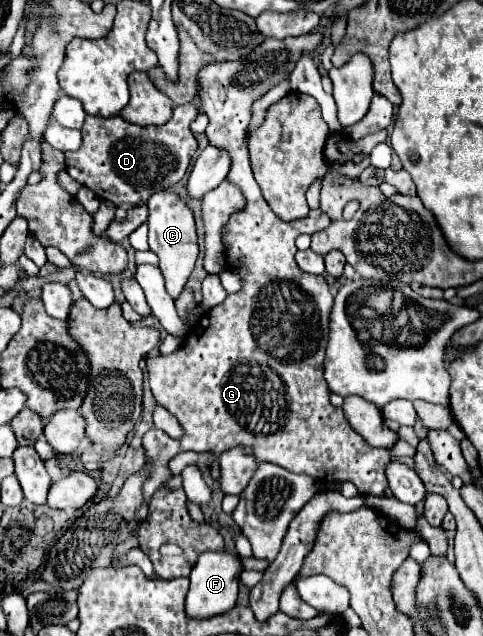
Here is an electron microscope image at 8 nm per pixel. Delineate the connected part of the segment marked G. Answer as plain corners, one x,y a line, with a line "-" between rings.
321,26
317,32
303,34
303,36
297,36
297,38
283,38
283,40
279,40
279,38
267,38
267,40
265,40
261,46
257,46
249,56
245,56
245,60
229,62
229,64
209,64
209,66
205,66
205,68
199,72
199,80
201,80
201,90
199,90
201,112
209,116
209,126
207,126
205,134
207,134
211,146
221,148
221,150
225,150
225,152
229,154
229,158
231,158
231,170
229,170
229,174
227,174
227,180
233,182
233,184
237,184
237,186
241,188
241,194
245,196
245,208
239,210
239,212
235,212
235,214
229,218
229,222
223,226
223,230
225,230
223,238
225,238
225,248
227,248
227,252
225,252
225,270
231,270
231,272
239,274
243,286
241,286
241,290
239,290
237,294
229,294
229,296
225,298
223,304
219,304
217,308
211,308
209,312
205,312
205,314
197,320
197,324
187,332
183,346
181,346
175,354
169,354
169,356
157,356
157,358
147,358
147,370
149,370
149,382
151,382
153,396
155,396
155,400
157,400
157,404
161,404
163,408
167,408
167,410
179,420
179,424
181,424
183,430
185,430
185,436
179,438
179,440
166,440
166,437
164,440
164,437
158,433
158,429
151,429
143,436
145,456
153,460
151,476
149,476
147,482
143,484
145,504
147,504
149,498
153,496
155,488
159,488
161,482
165,482
165,480
171,478
169,460
171,460
173,456
177,456
179,452
185,452
185,450
207,452
207,450
211,450
211,452
215,454
213,464
211,464
211,466
213,466
213,468
211,468
211,476
217,480
217,478
219,478
219,454
221,454
223,450
227,450
227,448
233,448
233,446
251,446
251,448
255,450
255,456
257,456
259,460
269,460
269,462
273,462
273,464
277,464
277,466
281,466
281,468
289,468
289,472
307,474
307,476
315,478
315,480
317,480
319,484
323,484
323,486
335,486
337,482
351,480
351,482
357,486
357,490
359,490
361,494
371,494
371,496
385,496
385,490
389,488
389,486
387,486
387,480
385,480
385,472
383,472
385,464
391,460
389,450
369,446
357,432
353,432
353,430
349,428
349,424
347,424
347,420
345,420
345,416
343,416
343,410
341,410
341,408
335,408
335,406
329,402
329,388
327,388
325,378
323,378
323,372
321,372
321,364
323,364
323,360
325,360
325,348
327,348
327,340
329,340
329,314
331,314
331,308
333,308
333,294
329,292
329,284
325,282
323,276
313,276
313,274
301,272
301,268
299,268
297,262
295,262
295,254
297,254
295,240
297,240
297,236
299,236
299,234
315,234
317,230
325,230
325,228
329,226
329,216
327,216
321,208
315,208
315,210
311,210
305,218
299,218
299,220
293,220
293,222
279,220
277,214
275,214
275,212
269,208
269,204
265,202
265,198
263,198
263,194
261,194
261,188
257,186
257,182
255,182
255,178
253,178
253,172
251,172
251,166
249,166
249,154
247,154
245,140
243,140
243,138
245,138
245,132
247,132
247,126
249,126
249,120
251,120
251,104
253,104
257,98
261,98
267,90
271,90
273,86
277,86
279,82
289,80
289,76
291,76
291,72
293,72
297,60
299,60
303,54
313,52
313,50
321,44
321,40
323,40
323,30
325,30
325,26

